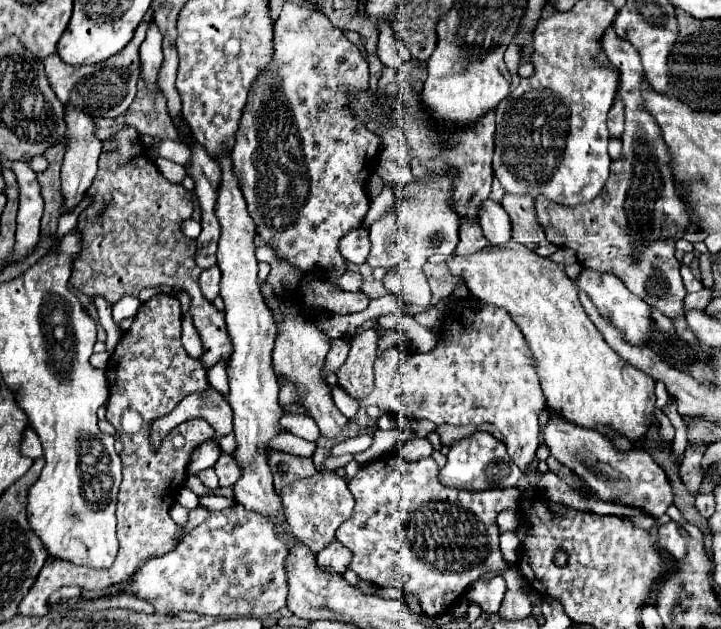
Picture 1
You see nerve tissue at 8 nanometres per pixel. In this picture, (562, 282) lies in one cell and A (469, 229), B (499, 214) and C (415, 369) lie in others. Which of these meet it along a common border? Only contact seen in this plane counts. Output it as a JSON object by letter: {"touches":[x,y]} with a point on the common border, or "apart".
{"A":{"touches":[471,253]},"B":{"touches":[500,244]},"C":{"touches":[524,337]}}

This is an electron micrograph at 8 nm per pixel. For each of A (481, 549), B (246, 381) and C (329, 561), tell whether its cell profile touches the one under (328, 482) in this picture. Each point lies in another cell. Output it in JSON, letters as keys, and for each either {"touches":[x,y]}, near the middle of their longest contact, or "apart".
{"A":{"touches":[352,508]},"B":{"touches":[282,505]},"C":{"touches":[325,545]}}

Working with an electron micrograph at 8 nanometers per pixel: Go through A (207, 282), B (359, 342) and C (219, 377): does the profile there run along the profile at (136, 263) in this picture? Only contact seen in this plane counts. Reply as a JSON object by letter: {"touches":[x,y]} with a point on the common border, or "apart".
{"A":{"touches":[200,288]},"B":"apart","C":{"touches":[218,361]}}

